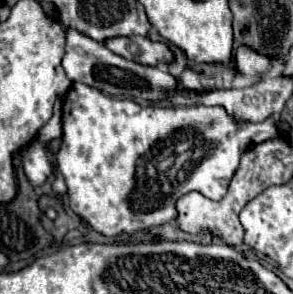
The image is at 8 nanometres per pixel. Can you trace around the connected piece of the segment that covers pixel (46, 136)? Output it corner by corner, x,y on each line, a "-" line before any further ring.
58,97
53,106
53,117
49,119
47,125
43,125
43,129
39,129
39,133
37,133
37,141
41,141
41,143
49,143
49,141
61,137
61,133
63,133
63,129
61,129
61,111
62,100

